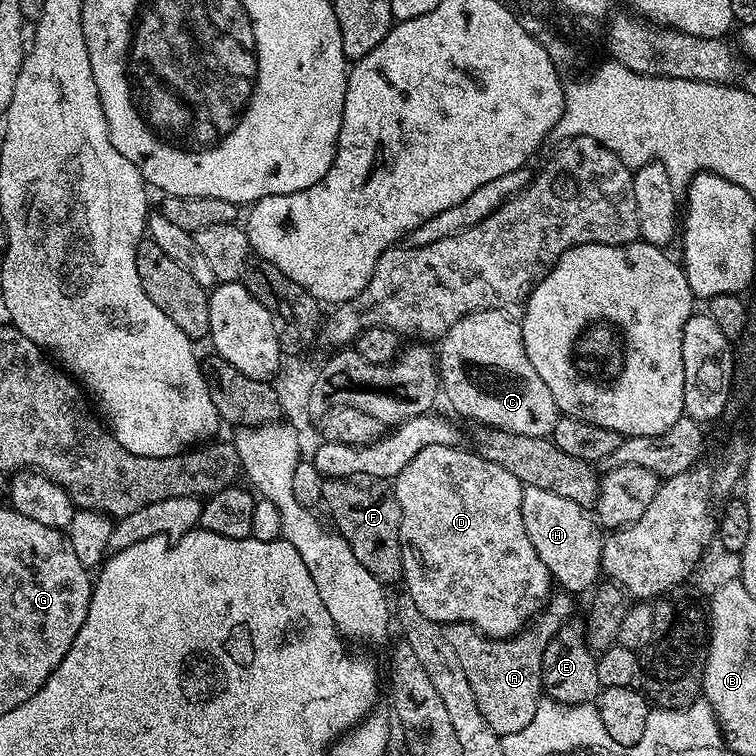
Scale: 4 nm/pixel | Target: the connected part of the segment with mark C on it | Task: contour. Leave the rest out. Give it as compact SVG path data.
M494 310L471 312L450 326L438 347L438 380L454 411L489 428L551 437L558 419L554 394L526 358L519 319Z

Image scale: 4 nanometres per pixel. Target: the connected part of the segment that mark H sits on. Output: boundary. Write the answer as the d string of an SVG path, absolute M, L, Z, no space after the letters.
M538 486L525 488L522 522L526 526L526 534L530 534L530 543L534 545L534 550L538 550L538 558L546 562L546 570L559 587L560 584L564 587L561 589L565 593L584 592L601 579L600 559L605 541L602 529L585 509L570 502L570 498L550 494L550 490L538 490Z

